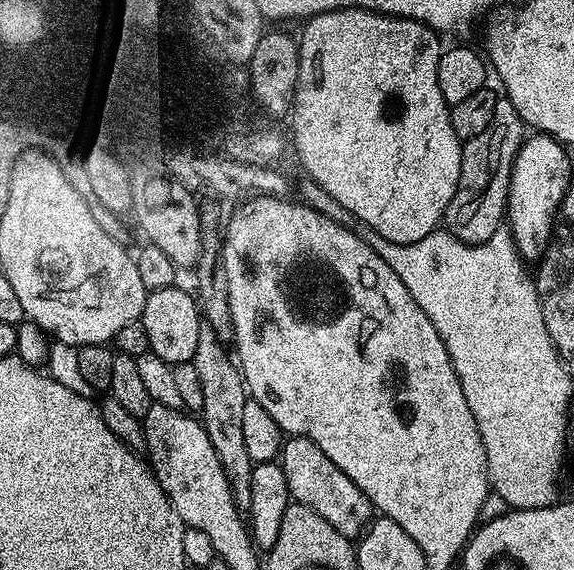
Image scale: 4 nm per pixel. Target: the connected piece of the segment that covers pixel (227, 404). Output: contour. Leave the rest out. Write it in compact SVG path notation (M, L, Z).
M204 323L200 327L200 343L196 343L192 367L196 375L200 375L200 388L204 390L204 407L200 414L202 426L216 451L216 459L220 459L220 467L224 467L234 502L239 509L246 511L252 503L252 470L255 467L244 443L244 403L248 400L248 390L235 358L225 347L227 349L212 327Z

